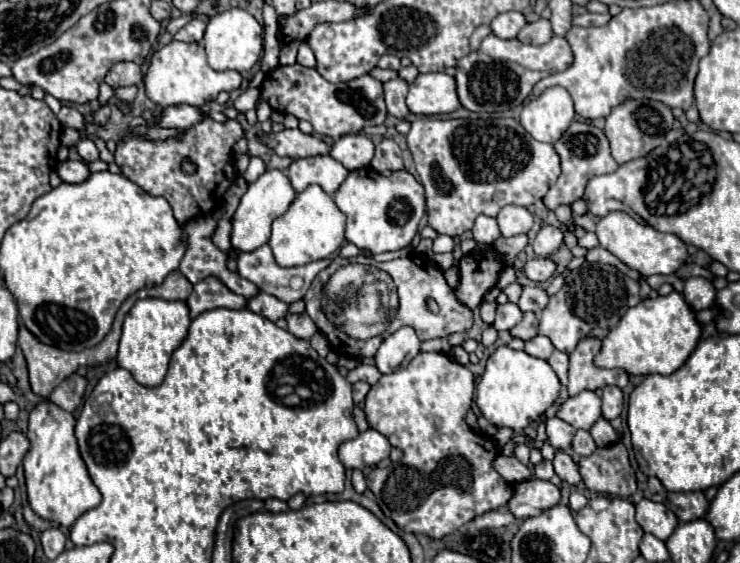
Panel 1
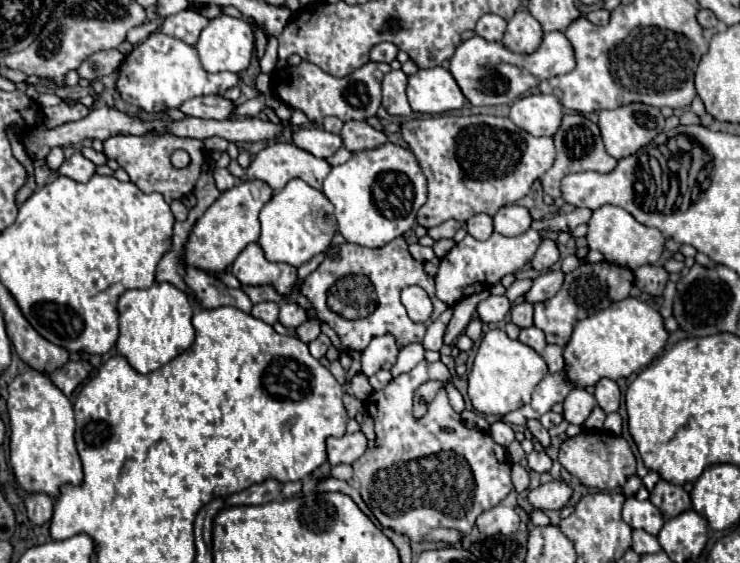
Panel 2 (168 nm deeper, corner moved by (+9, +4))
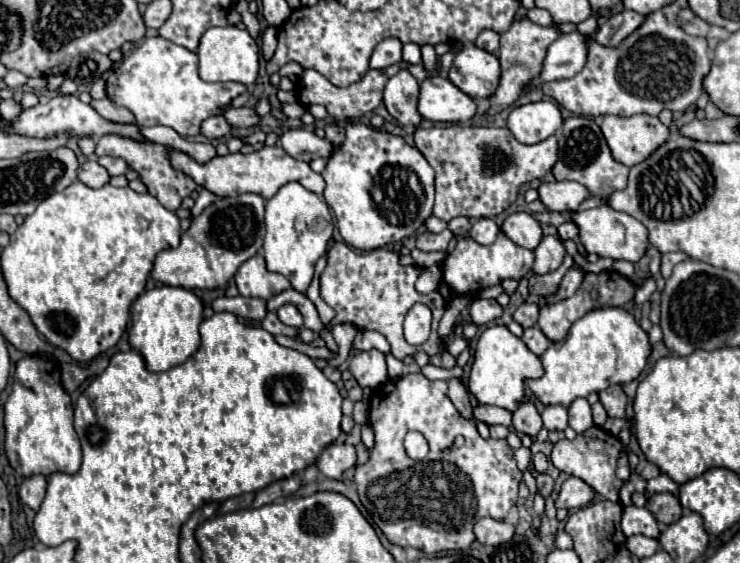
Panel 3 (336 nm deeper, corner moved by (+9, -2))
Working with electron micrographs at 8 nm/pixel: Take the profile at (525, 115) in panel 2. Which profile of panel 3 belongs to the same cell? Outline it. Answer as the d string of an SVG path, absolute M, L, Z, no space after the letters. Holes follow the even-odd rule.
M539 101L515 107L507 119L507 127L513 137L525 145L533 145L547 139L561 125L563 117L553 101Z

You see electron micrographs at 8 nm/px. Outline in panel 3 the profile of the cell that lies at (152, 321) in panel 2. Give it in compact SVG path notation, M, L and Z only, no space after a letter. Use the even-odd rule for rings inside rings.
M155 287L151 291L145 291L139 295L131 307L131 331L129 331L129 343L143 355L147 369L149 371L169 371L175 365L185 363L201 345L201 335L199 335L199 323L203 321L203 303L201 299L183 287Z

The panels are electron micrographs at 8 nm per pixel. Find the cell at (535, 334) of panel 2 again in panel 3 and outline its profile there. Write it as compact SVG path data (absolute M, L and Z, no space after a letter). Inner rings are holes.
M535 325L535 327L529 327L529 329L525 329L525 333L523 333L523 343L535 353L535 355L541 355L547 347L549 347L549 339L545 337L545 333Z

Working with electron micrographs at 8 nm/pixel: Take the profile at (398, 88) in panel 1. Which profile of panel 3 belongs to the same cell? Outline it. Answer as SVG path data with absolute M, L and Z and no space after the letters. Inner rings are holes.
M399 71L393 75L383 93L383 101L387 111L401 123L401 125L419 125L421 115L417 111L417 101L419 101L419 83L417 79L407 71Z

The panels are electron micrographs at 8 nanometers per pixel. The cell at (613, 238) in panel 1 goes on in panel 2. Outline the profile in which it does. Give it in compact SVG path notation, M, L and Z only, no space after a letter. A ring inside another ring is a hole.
M603 205L595 209L589 219L587 245L589 249L597 249L599 253L603 253L605 261L621 267L629 267L631 271L635 271L641 265L651 265L659 261L661 253L665 251L665 237L661 235L659 229L651 229L635 221L625 209L615 205Z

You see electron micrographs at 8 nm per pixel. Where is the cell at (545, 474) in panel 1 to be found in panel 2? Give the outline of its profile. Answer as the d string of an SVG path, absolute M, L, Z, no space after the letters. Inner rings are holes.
M531 451L527 455L527 461L529 461L529 467L537 473L545 473L551 469L551 459L547 457L545 451Z

